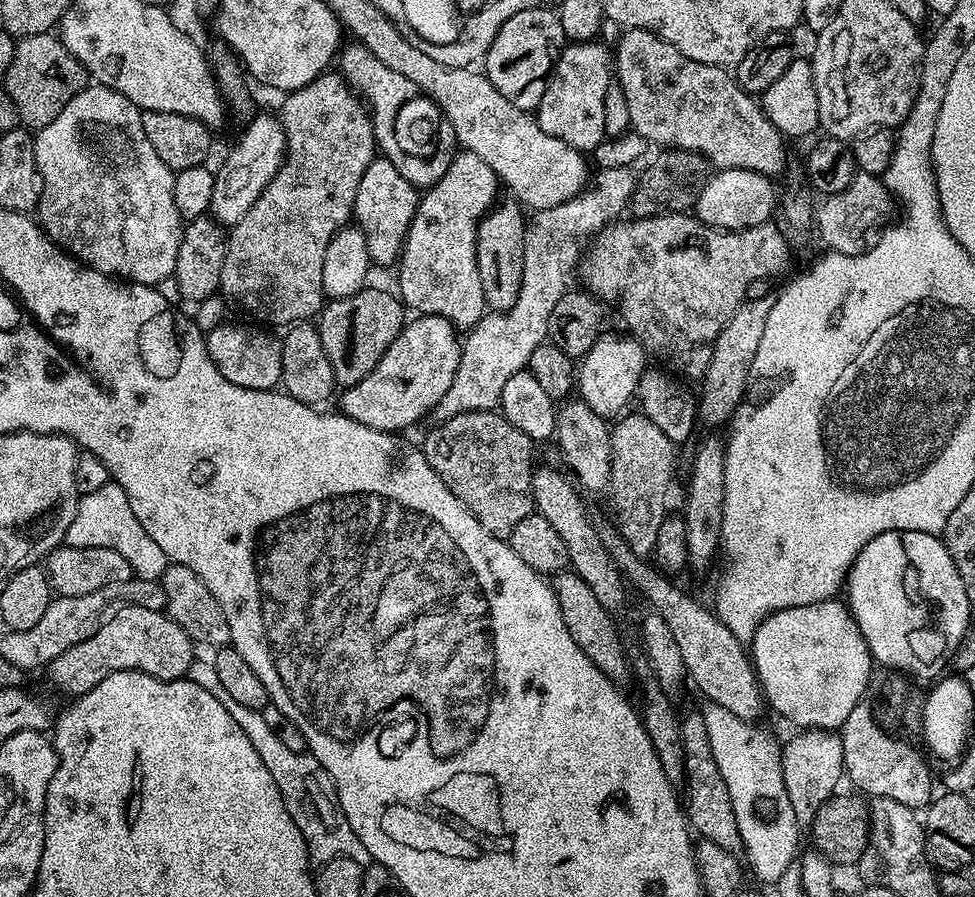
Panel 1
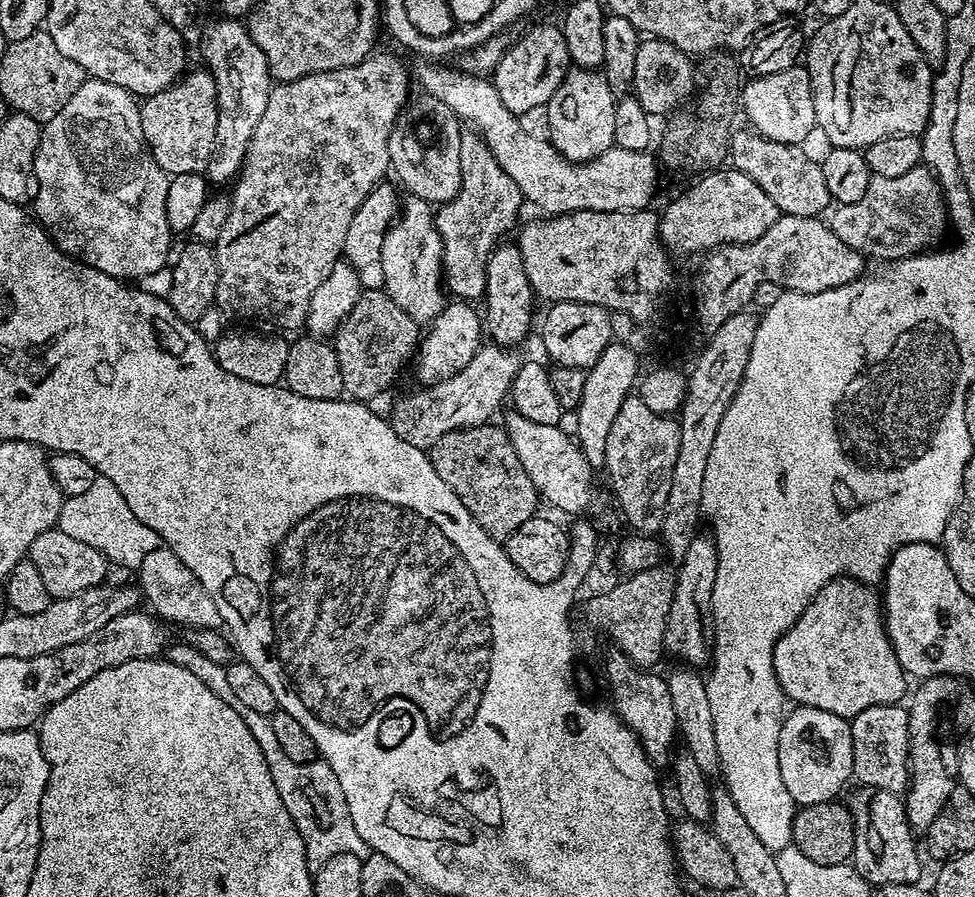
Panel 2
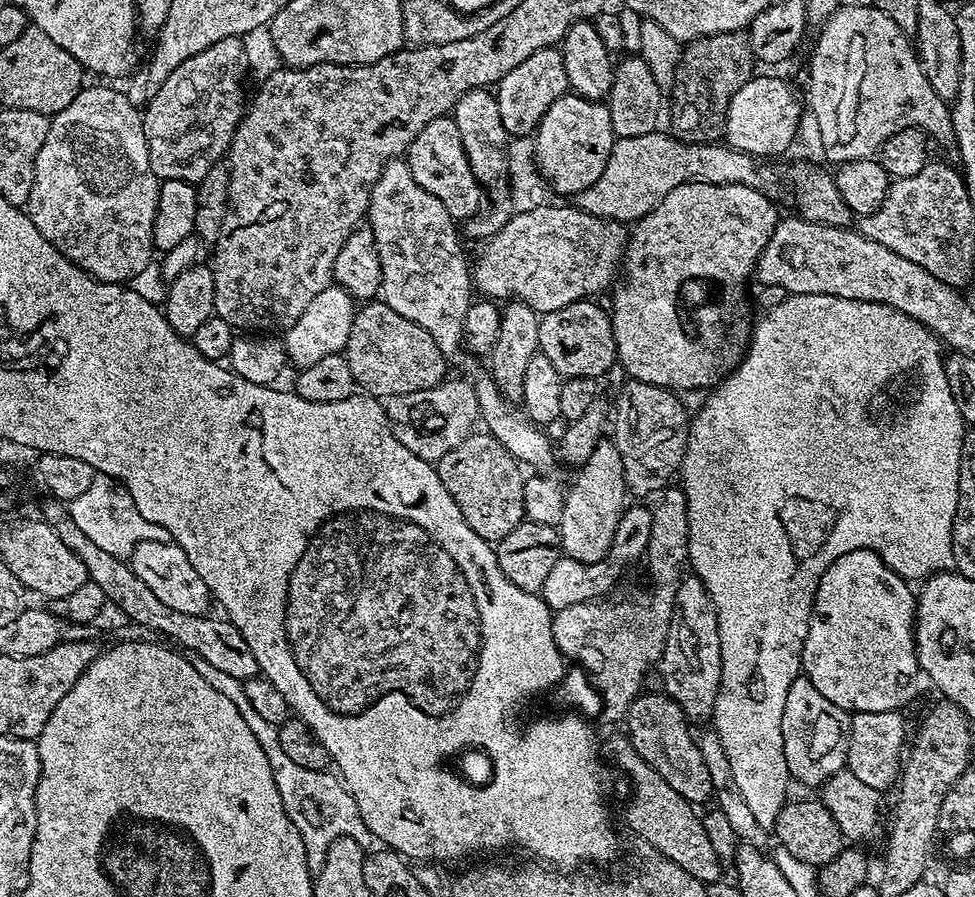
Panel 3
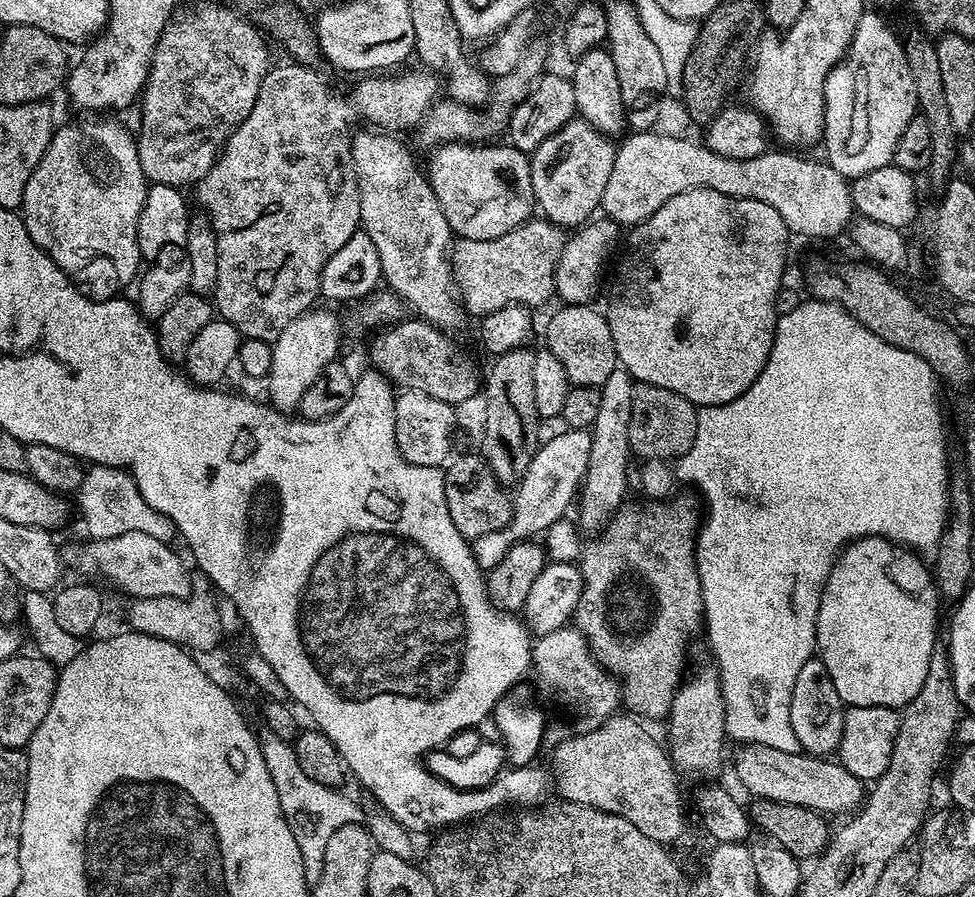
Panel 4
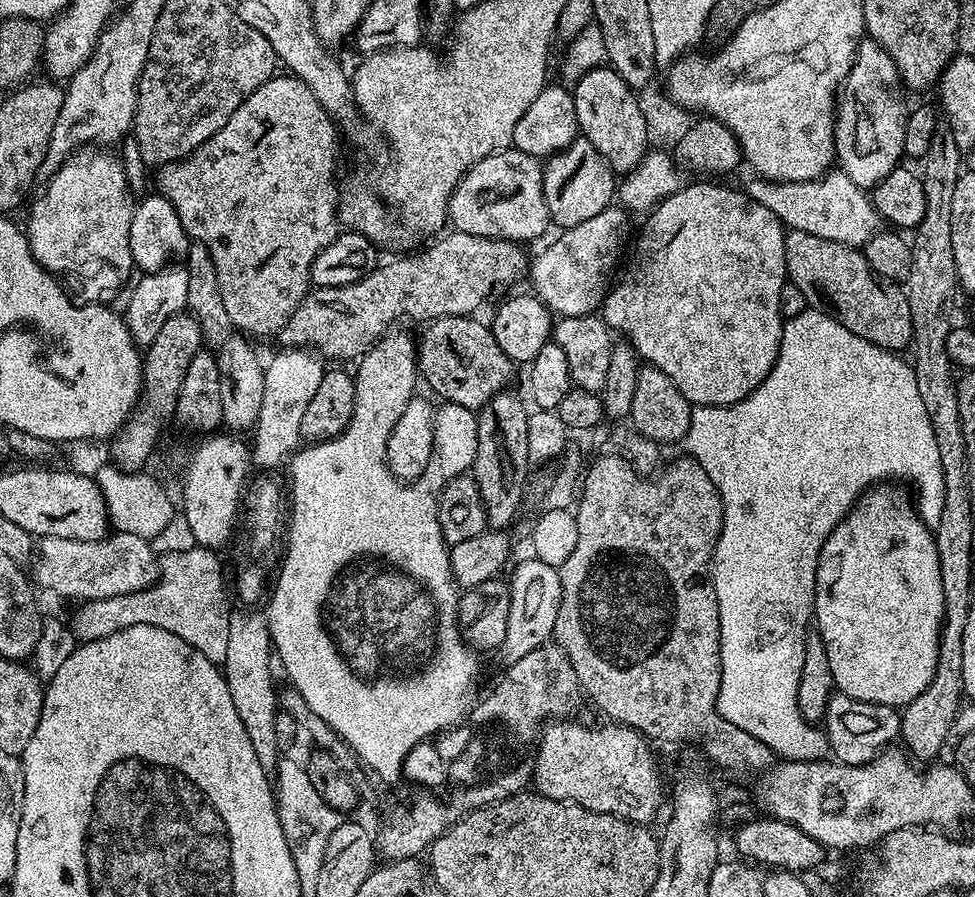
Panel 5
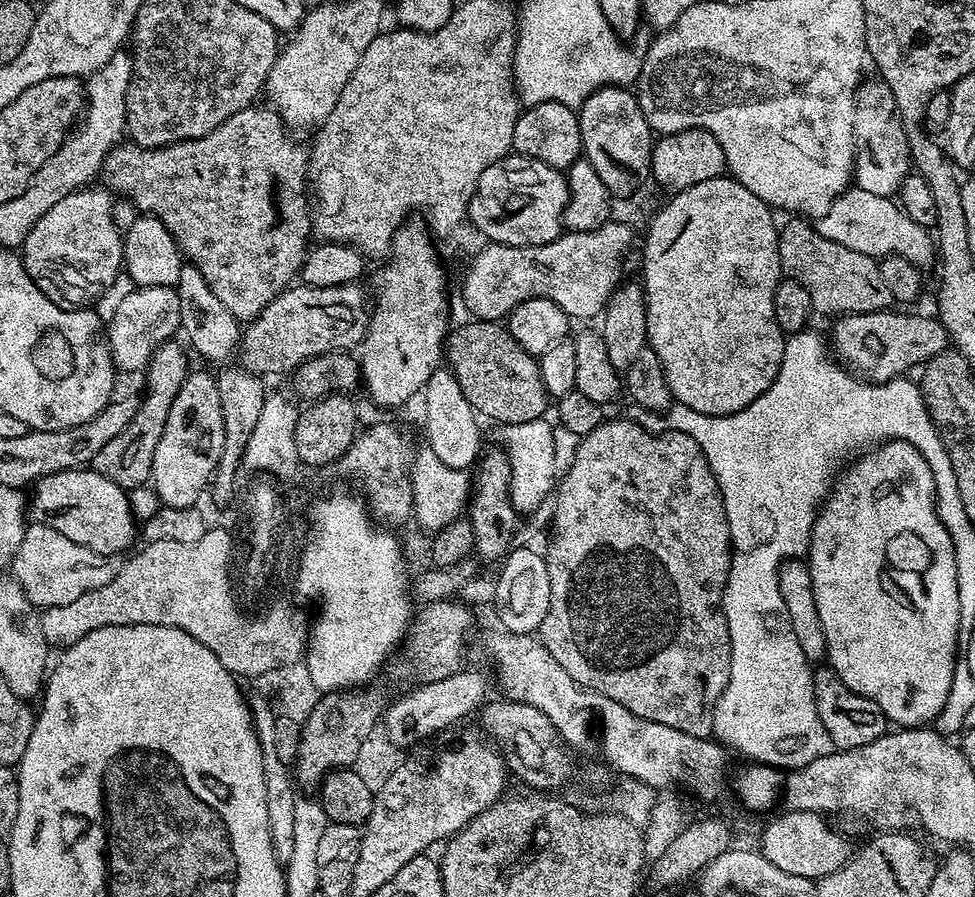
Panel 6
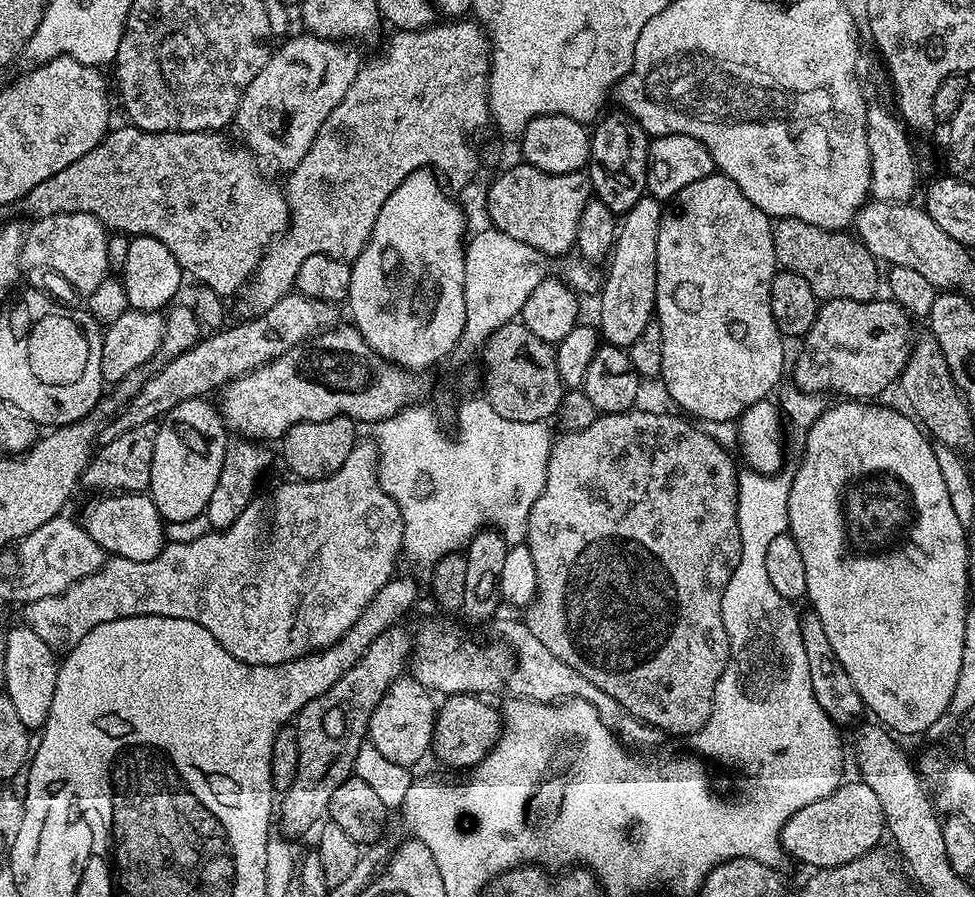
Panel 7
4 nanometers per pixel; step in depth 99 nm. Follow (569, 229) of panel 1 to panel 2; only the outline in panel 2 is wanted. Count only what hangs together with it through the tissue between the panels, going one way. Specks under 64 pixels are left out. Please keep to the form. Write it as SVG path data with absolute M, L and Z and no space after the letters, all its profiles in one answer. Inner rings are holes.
M485 343L476 351L474 358L466 362L466 370L458 370L445 380L436 384L417 387L417 392L404 396L392 408L390 423L394 434L402 438L402 442L410 442L410 446L431 449L442 434L450 434L459 428L469 428L479 424L487 424L511 393L514 374L520 369L521 357L516 357L511 347Z

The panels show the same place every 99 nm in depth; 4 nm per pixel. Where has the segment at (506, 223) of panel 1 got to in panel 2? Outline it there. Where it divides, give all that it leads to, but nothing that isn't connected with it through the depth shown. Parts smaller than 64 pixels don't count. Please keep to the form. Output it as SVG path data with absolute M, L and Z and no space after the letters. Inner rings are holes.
M515 243L497 244L486 262L486 290L482 297L482 320L491 343L501 346L517 346L523 342L528 330L533 329L532 300L534 293L530 286L530 278L526 278L526 270L522 262L522 254Z

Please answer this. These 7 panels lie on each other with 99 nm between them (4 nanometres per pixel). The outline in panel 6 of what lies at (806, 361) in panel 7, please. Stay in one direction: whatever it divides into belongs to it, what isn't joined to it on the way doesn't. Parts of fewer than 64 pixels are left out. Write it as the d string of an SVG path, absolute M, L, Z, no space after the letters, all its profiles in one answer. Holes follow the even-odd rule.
M897 310L841 316L835 321L830 348L849 372L873 383L884 384L905 375L912 366L927 363L949 349L948 331L937 317L904 314Z

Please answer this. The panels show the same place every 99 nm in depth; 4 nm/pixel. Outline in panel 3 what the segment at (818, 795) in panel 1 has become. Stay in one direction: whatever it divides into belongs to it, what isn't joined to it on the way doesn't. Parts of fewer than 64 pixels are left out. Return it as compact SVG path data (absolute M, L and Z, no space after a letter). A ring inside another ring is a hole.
M807 676L792 680L782 712L783 754L789 775L804 784L819 787L847 765L851 715L824 698Z

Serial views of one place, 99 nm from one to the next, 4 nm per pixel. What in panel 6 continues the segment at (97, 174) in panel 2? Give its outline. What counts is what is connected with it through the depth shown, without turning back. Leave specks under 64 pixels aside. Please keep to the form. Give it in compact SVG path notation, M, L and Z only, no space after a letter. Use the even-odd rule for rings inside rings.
M85 186L66 194L30 230L22 249L26 274L55 304L88 306L119 276L124 262L122 233L111 218L113 197L103 187Z

